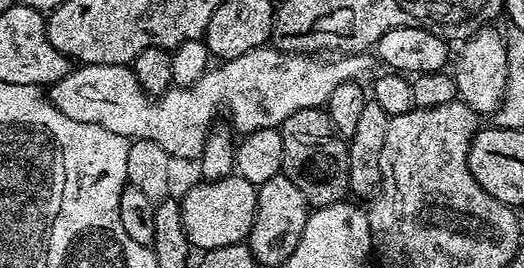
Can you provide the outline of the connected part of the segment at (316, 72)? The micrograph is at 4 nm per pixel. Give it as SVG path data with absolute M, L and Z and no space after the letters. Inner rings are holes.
M272 45L256 47L251 53L243 53L243 57L226 59L220 65L205 72L192 87L172 86L162 95L150 97L139 85L132 66L126 65L91 65L90 63L70 70L67 77L48 88L47 98L71 121L83 121L91 125L99 125L111 133L119 133L130 140L146 139L161 145L174 160L196 160L204 149L207 134L214 126L213 118L226 107L233 118L231 127L234 132L241 131L242 136L250 135L255 129L264 127L280 128L291 113L308 107L324 108L328 104L335 85L364 80L369 71L369 58L365 53L345 53L340 57L318 57L313 53L290 53L279 51Z

